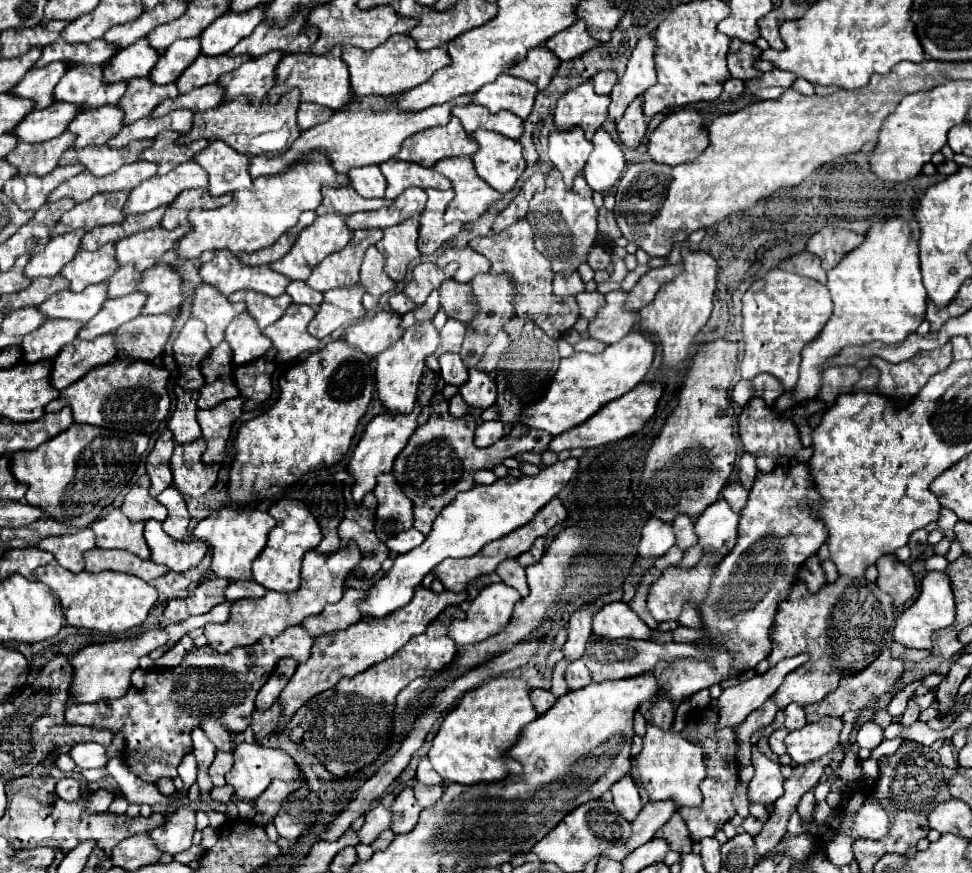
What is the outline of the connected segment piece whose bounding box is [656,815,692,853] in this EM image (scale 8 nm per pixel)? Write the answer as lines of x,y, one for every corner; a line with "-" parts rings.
672,815
670,821
656,831
656,837
666,839
670,843
670,849
672,851
678,851
680,853
680,851
690,851
692,849
690,833
686,831
686,825
682,823
682,817
680,815

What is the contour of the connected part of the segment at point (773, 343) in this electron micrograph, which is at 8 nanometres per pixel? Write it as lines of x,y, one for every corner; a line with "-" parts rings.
784,269
768,271
742,297
744,309
744,359
740,365
742,379
754,379
760,373
774,375
786,391
794,389
800,369
800,353
804,345
814,341
832,315
832,299
828,287

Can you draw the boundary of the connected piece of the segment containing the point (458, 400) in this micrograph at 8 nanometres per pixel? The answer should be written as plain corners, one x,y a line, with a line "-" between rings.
454,395
452,399
450,399
450,413
454,415
454,417
462,417
462,415
466,415
468,413
468,405
466,405
466,401
460,397
460,395

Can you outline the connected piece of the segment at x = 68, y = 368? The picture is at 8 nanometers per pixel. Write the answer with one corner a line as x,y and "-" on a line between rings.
102,335
94,341
74,339
54,359
50,383
54,389
66,389
68,385
82,379
88,371
106,365
116,359
118,349
114,347
112,335

